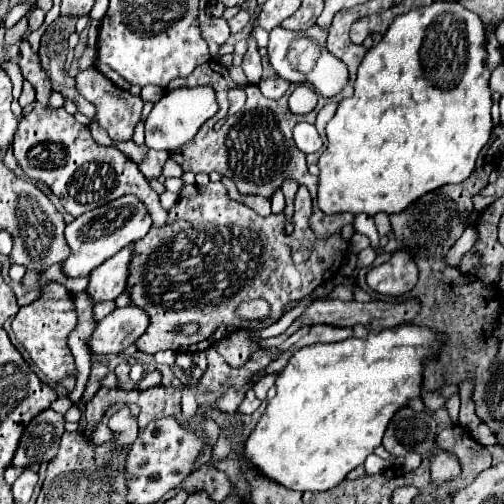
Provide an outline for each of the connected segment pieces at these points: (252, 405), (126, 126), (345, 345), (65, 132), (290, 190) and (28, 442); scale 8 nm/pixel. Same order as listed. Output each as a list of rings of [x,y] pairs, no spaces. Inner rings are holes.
[[[249,391],[243,399],[243,403],[239,405],[239,413],[253,413],[259,405],[261,405],[261,401],[257,399],[257,395],[253,391]]]
[[[87,67],[85,71],[79,71],[75,77],[75,87],[77,91],[91,101],[97,107],[97,115],[95,121],[99,123],[99,127],[103,127],[107,131],[107,135],[111,137],[113,143],[119,141],[129,141],[133,137],[133,129],[137,125],[137,121],[141,119],[141,109],[143,109],[143,99],[131,95],[129,91],[117,87],[111,79],[107,79],[103,73],[99,73],[95,67]]]
[[[401,323],[395,327],[371,329],[365,339],[349,337],[339,343],[315,343],[299,349],[277,377],[277,395],[245,443],[245,457],[259,465],[269,479],[295,491],[327,491],[339,485],[349,471],[363,465],[387,431],[395,411],[421,397],[425,363],[439,359],[445,337],[431,327]]]
[[[27,39],[21,41],[21,71],[23,77],[35,87],[37,101],[35,107],[19,121],[19,129],[13,139],[13,153],[23,169],[23,173],[33,179],[45,183],[61,201],[65,211],[73,217],[79,217],[93,207],[101,207],[103,203],[109,203],[121,195],[133,193],[137,195],[149,209],[153,217],[153,227],[159,229],[167,223],[167,213],[163,211],[159,203],[159,195],[151,189],[147,177],[139,171],[139,165],[133,163],[129,157],[125,157],[115,145],[103,147],[103,145],[91,145],[89,129],[75,121],[71,113],[65,109],[47,109],[45,101],[51,93],[51,81],[47,73],[39,67],[39,57],[31,51]],[[83,165],[89,165],[89,169],[83,169]]]
[[[285,179],[283,185],[281,185],[281,189],[283,189],[283,193],[285,193],[285,201],[287,201],[285,213],[291,213],[291,203],[293,203],[293,197],[295,197],[297,187],[299,187],[299,183],[297,183],[295,179]]]
[[[53,409],[43,411],[29,423],[23,439],[19,441],[11,465],[23,469],[37,469],[41,463],[53,461],[59,451],[63,433],[65,433],[63,415],[55,413]]]

